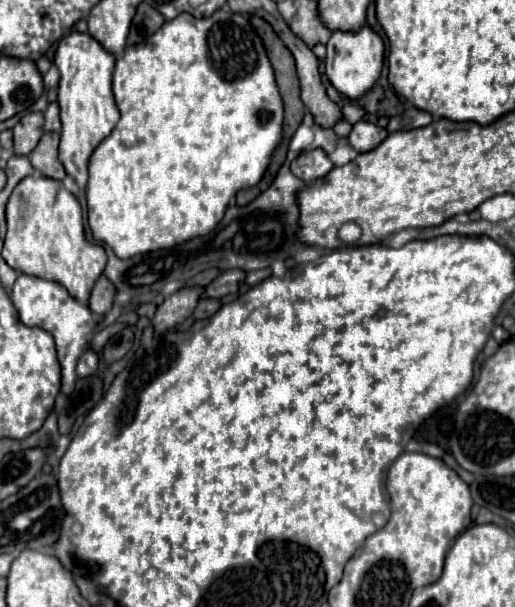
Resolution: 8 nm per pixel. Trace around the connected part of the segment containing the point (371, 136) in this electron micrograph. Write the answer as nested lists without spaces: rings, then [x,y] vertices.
[[[359,121],[353,125],[347,139],[355,151],[363,153],[363,151],[371,151],[373,147],[377,147],[387,135],[389,135],[387,129],[383,129],[375,123],[369,123],[369,121]]]

